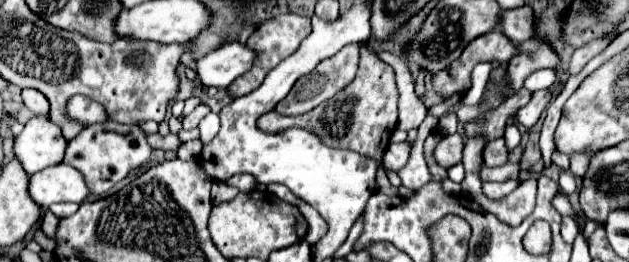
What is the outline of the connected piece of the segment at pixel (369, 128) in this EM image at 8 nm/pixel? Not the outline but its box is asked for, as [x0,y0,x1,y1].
[258,46,398,160]

